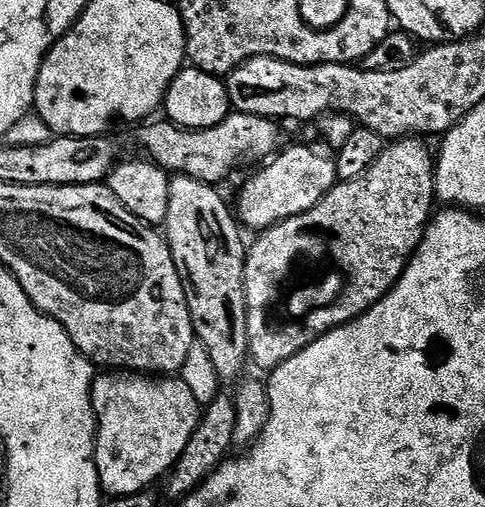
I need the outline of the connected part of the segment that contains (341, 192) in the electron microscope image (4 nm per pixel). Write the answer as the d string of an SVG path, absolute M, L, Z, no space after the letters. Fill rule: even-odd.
M421 137L392 140L379 157L379 161L375 161L375 165L371 165L371 169L367 169L367 173L363 173L363 177L338 182L337 186L332 187L314 207L307 209L307 213L299 213L287 221L267 228L254 238L257 239L254 243L248 244L245 252L245 296L247 297L247 341L252 366L262 367L265 373L272 372L273 368L290 359L295 353L299 353L314 339L329 331L334 331L336 327L341 327L344 323L352 323L354 319L358 319L367 309L376 305L388 291L393 290L399 277L404 273L405 267L409 264L409 260L416 253L421 238L425 236L425 228L429 226L430 218L435 211L435 206L433 207L433 203L435 204L435 155L432 150L429 152L429 147L425 143L428 142ZM301 259L313 263L313 275L317 278L317 287L313 287L313 283L309 279L305 279L301 283Z

